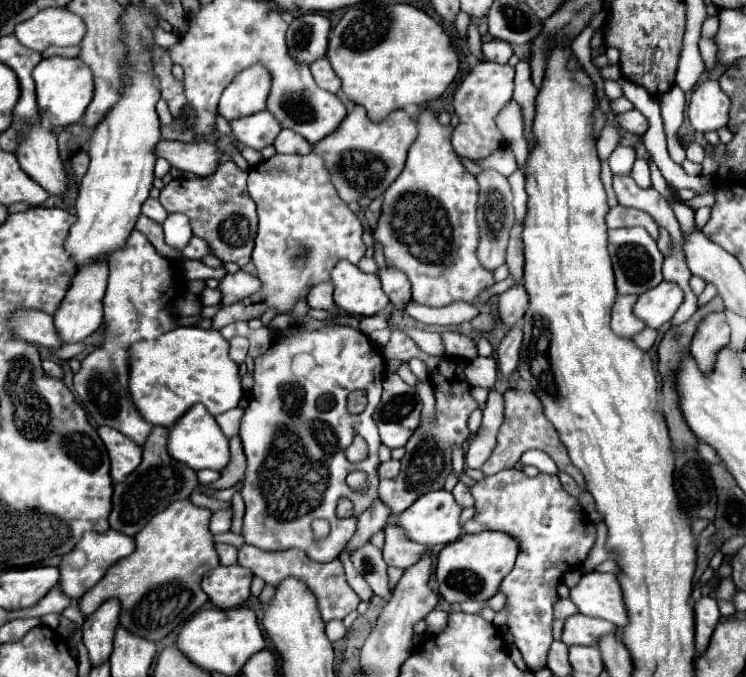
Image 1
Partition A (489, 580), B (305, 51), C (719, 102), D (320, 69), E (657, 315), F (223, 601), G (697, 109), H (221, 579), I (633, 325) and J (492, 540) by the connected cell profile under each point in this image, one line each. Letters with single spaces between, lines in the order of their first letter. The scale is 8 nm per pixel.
A J
B
C G
D
E
F H
I

